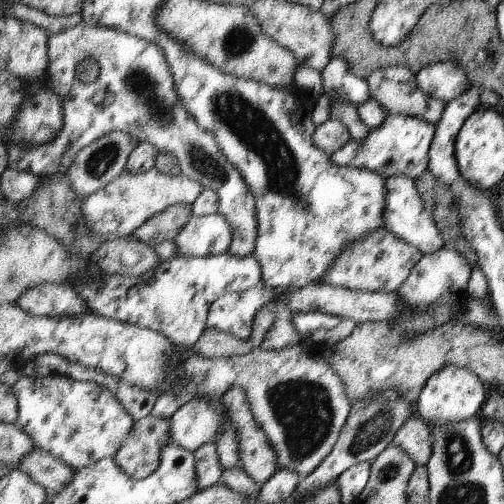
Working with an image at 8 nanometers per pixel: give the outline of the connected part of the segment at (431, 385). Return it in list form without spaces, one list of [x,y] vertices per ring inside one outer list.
[[[447,366],[427,380],[414,405],[414,414],[427,426],[432,424],[440,428],[442,424],[462,422],[462,420],[471,419],[474,414],[478,415],[478,410],[483,408],[482,404],[486,401],[486,390],[474,372],[460,366]]]

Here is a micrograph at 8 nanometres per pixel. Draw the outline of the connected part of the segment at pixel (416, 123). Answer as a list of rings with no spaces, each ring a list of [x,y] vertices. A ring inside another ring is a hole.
[[[388,113],[382,126],[369,130],[368,138],[364,138],[362,142],[354,142],[351,139],[331,155],[331,161],[338,168],[363,167],[379,173],[384,178],[403,175],[415,180],[429,169],[429,149],[436,130],[436,125],[430,124],[422,117]]]

